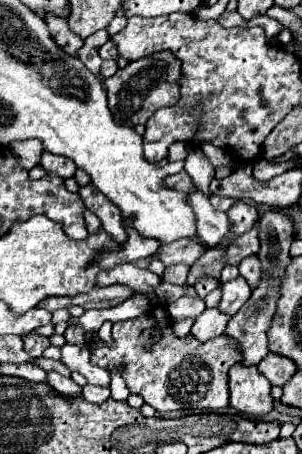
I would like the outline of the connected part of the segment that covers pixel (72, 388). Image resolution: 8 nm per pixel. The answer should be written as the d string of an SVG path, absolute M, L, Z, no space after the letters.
M55 371L49 373L49 381L47 383L51 385L51 389L55 389L63 397L79 397L81 395L81 387L79 385L75 385L71 379L67 379L67 377L63 377L63 375L55 373Z

